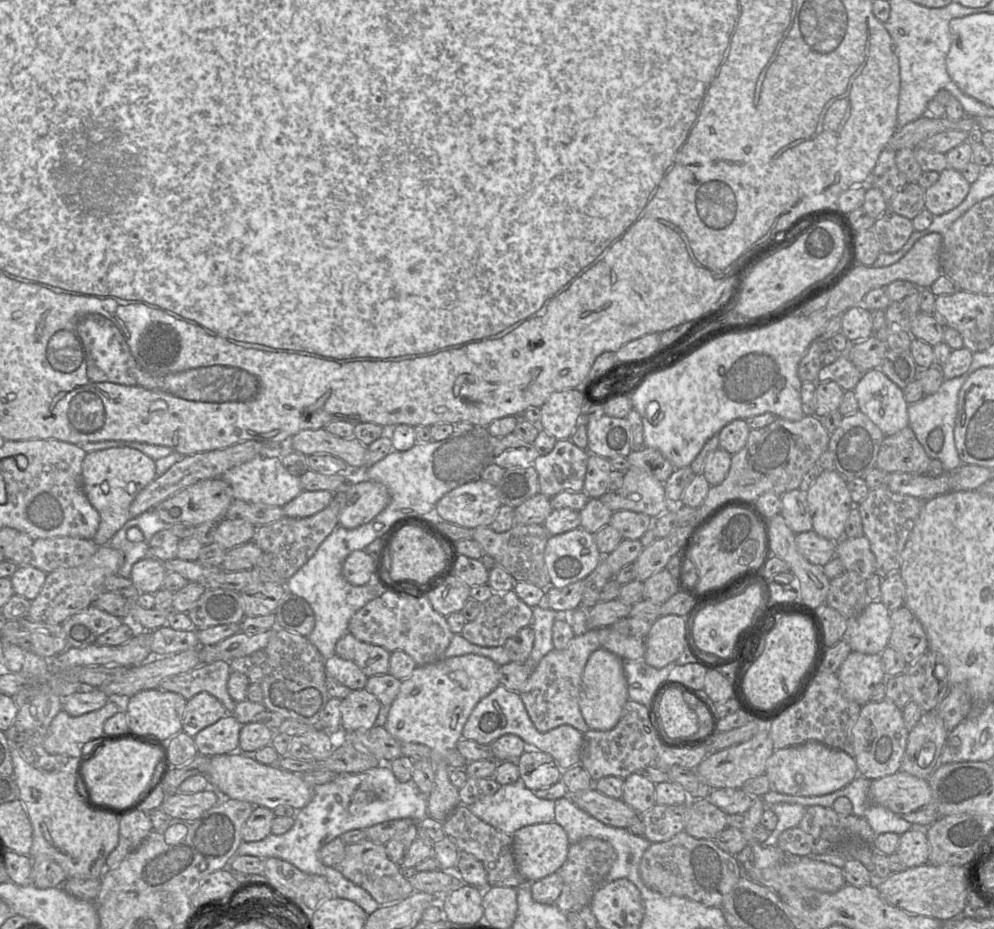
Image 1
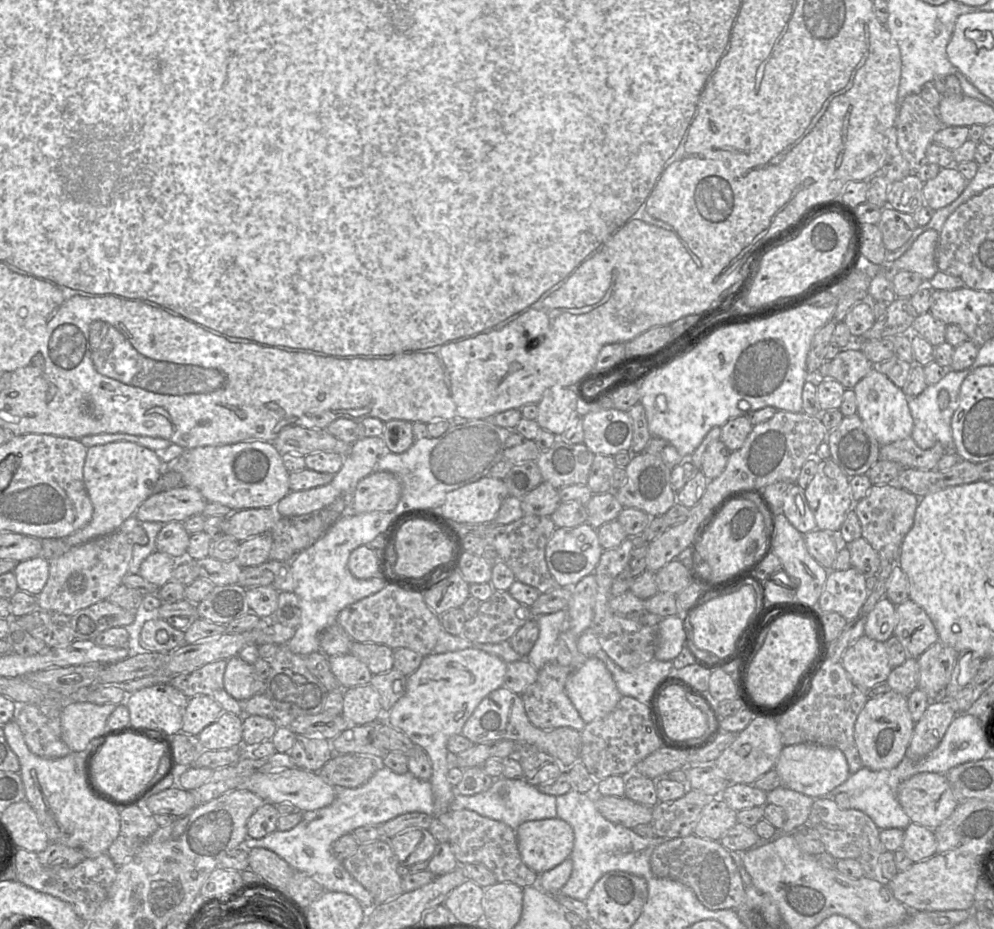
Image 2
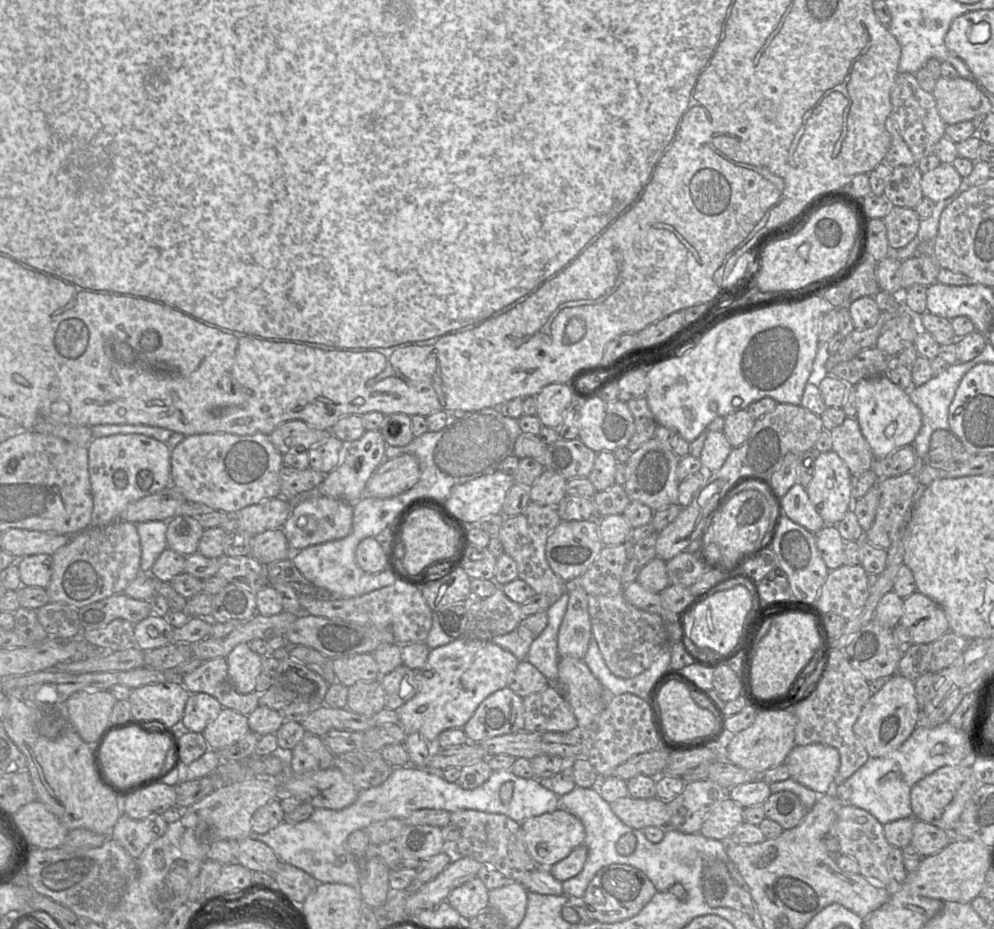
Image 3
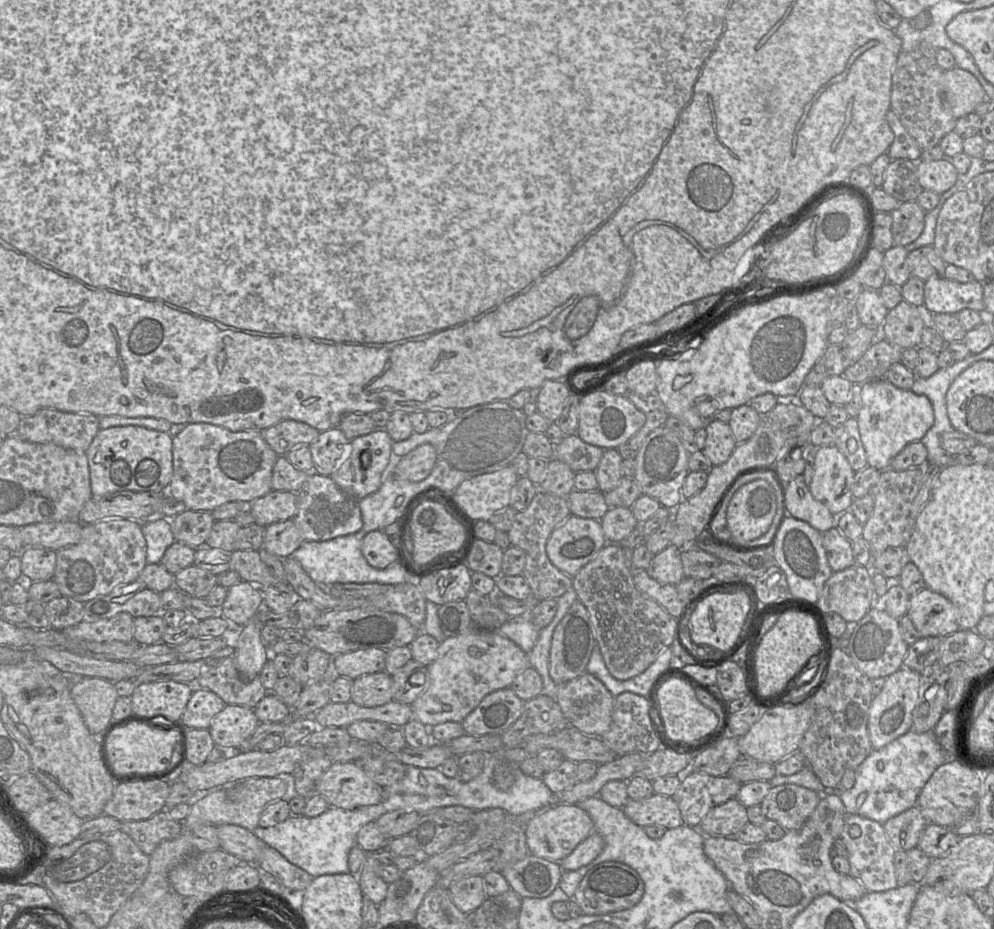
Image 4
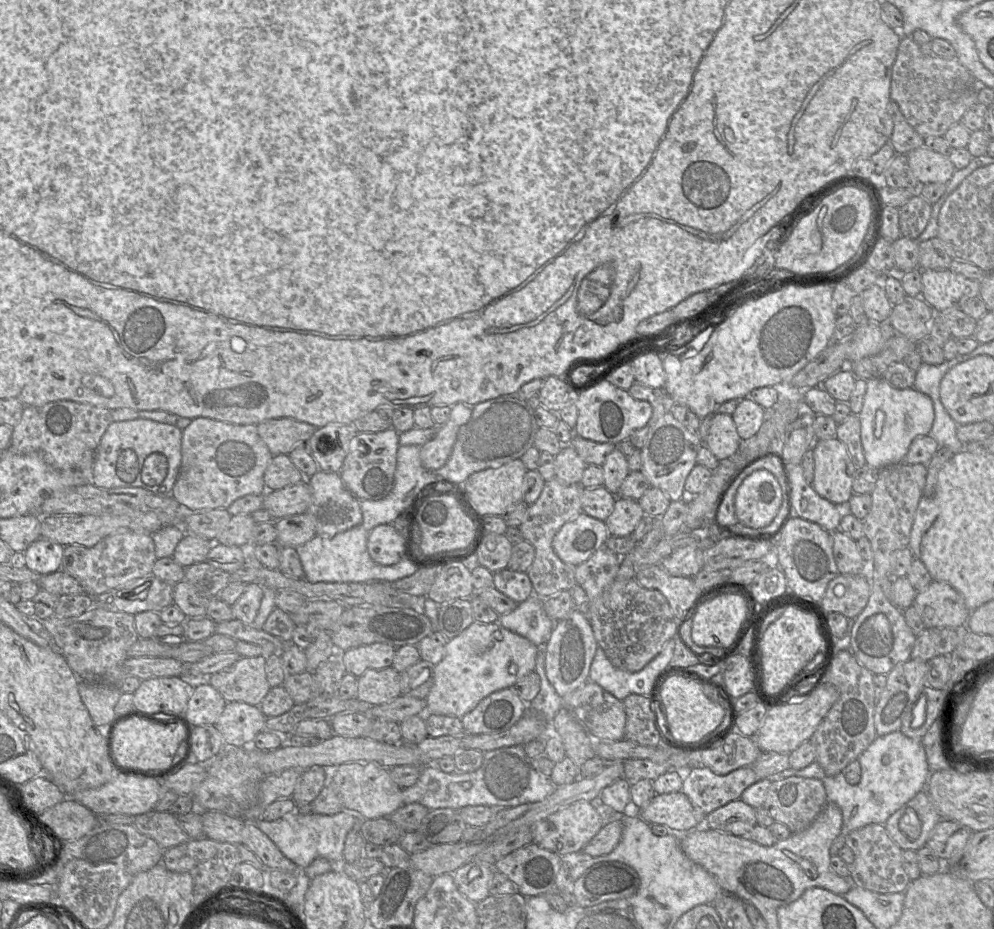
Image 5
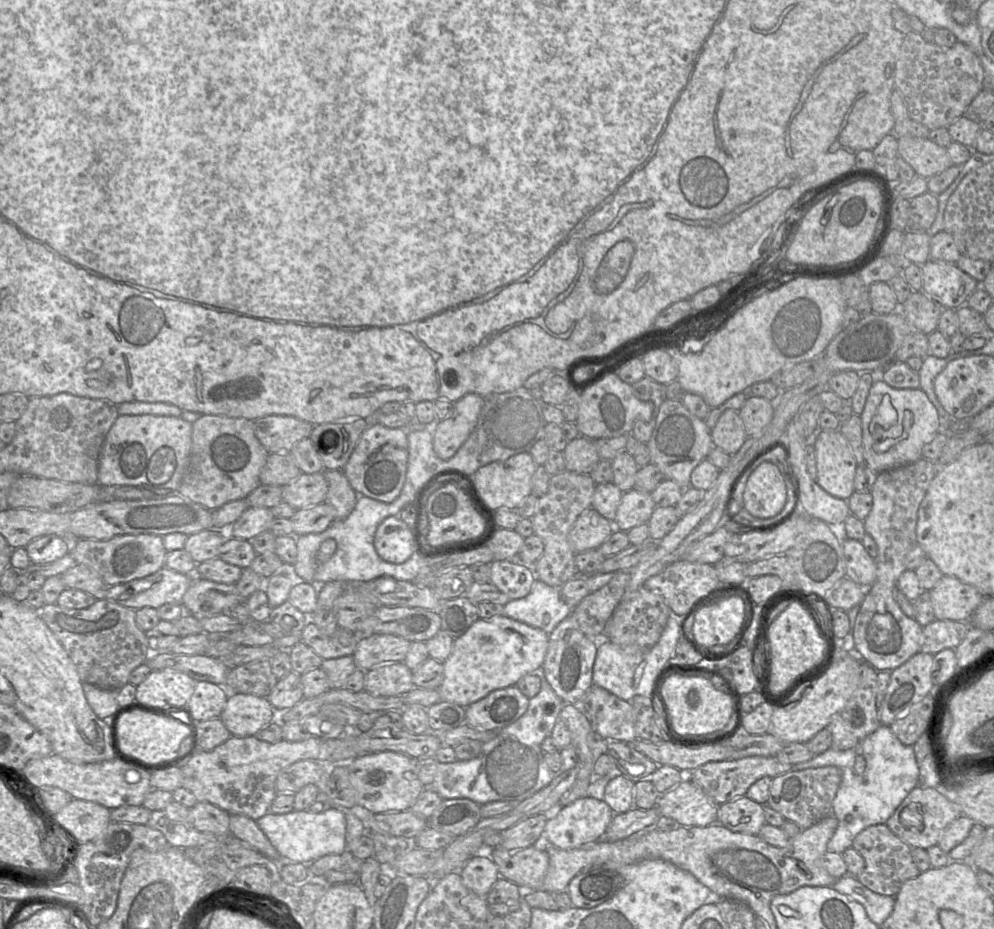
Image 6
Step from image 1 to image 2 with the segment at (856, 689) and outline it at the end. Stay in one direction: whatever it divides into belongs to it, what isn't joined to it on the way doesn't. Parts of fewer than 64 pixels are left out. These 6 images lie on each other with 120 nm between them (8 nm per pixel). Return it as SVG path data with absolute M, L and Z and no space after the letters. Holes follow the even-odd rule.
M862 635L844 652L841 664L855 686L864 692L887 681L892 667L884 642Z

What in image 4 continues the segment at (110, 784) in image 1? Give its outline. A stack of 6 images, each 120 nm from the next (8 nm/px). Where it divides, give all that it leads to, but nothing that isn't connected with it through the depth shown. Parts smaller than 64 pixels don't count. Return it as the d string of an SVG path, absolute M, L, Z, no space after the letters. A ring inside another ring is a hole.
M131 722L114 729L106 739L104 750L108 764L119 777L132 774L161 772L179 758L179 731L160 730L140 722Z

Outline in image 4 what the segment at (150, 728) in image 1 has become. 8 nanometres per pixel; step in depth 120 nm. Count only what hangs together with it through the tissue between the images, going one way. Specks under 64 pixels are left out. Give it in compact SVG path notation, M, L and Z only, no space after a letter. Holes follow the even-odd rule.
M176 681L137 683L131 695L132 714L164 716L170 722L181 722L193 684Z

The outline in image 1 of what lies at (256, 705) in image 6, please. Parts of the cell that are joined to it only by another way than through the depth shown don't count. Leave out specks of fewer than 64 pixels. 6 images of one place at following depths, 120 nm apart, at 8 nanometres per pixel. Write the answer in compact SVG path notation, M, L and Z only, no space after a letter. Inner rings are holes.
M228 714L213 725L204 728L194 737L198 754L212 757L239 750L241 727L237 719L232 714Z

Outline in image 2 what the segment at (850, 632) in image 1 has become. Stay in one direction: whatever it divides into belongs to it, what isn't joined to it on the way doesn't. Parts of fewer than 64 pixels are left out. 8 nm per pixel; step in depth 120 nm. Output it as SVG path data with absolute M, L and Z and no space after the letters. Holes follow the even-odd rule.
M884 597L867 615L864 635L876 641L886 642L893 635L896 625L896 605Z

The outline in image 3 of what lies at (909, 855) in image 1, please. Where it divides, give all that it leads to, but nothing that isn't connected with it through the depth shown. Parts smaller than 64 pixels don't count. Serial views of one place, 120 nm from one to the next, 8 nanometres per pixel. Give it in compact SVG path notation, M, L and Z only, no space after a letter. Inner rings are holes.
M916 820L911 846L923 857L938 853L951 841L951 834L927 822Z

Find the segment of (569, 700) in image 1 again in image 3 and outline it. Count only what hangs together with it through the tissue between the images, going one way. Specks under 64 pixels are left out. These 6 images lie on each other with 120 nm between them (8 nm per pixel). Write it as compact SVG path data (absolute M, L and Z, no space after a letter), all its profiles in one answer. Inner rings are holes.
M555 684L523 698L524 731L568 732L578 726L574 711Z

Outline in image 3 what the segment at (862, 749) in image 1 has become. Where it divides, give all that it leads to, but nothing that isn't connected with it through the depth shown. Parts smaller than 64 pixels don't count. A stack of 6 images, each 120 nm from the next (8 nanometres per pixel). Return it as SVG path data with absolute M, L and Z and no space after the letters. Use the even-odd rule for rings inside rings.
M894 674L864 705L853 731L863 743L868 755L879 758L899 748L919 726L919 705L915 697L914 682Z

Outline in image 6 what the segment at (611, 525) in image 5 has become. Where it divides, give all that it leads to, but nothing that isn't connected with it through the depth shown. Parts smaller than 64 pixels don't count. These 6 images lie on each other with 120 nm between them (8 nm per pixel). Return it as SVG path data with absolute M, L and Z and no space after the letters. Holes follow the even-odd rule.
M638 489L623 493L613 521L615 529L627 532L649 521L656 508L650 493Z

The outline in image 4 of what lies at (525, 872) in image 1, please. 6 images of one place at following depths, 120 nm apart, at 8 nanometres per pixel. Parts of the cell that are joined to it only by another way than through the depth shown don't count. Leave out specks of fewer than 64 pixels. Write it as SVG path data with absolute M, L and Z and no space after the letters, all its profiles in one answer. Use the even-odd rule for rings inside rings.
M558 804L544 809L528 823L526 843L531 855L561 862L593 831L593 820L585 810L577 804Z

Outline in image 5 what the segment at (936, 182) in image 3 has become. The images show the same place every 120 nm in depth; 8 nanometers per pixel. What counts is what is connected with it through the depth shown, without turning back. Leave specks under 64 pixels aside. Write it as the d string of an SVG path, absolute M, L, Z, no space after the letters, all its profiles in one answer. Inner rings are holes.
M924 145L909 151L906 156L913 174L921 184L947 183L956 170L948 155Z

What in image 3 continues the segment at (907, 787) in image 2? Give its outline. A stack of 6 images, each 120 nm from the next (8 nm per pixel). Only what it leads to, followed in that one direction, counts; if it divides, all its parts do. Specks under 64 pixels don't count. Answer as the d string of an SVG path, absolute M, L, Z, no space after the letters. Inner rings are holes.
M968 764L943 766L912 787L910 801L913 817L952 833L967 801L977 788L978 782Z

